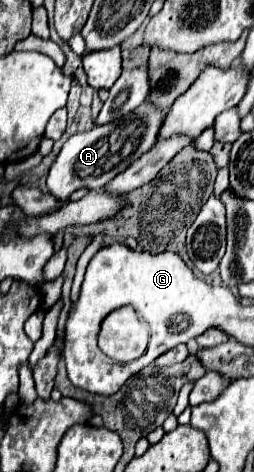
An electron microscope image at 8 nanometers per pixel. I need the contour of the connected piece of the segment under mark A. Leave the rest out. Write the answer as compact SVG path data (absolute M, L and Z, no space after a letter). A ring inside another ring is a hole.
M143 103L131 115L125 115L115 123L93 127L91 131L69 137L47 175L49 193L57 201L67 201L69 195L81 187L103 189L115 175L125 171L127 165L131 165L153 147L163 115L163 111L151 107L149 103Z

